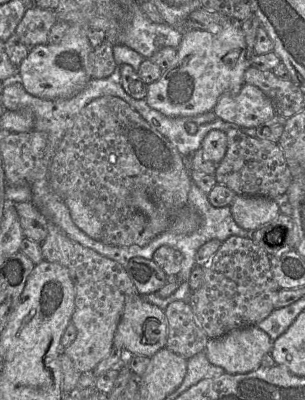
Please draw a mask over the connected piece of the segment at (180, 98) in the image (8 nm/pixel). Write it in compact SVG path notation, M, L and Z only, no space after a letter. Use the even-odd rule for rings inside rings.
M232 21L223 25L217 33L206 30L192 29L185 31L177 48L177 54L172 61L172 67L163 72L161 77L147 85L148 105L168 117L188 117L212 111L219 97L226 92L235 92L244 83L244 73L249 67L247 46L241 21Z

